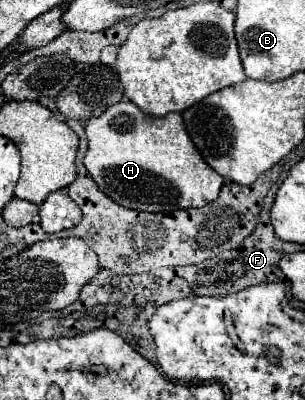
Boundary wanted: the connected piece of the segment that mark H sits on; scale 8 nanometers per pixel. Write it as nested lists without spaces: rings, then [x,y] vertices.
[[[118,102],[106,108],[100,116],[92,116],[84,122],[88,150],[84,156],[84,166],[88,174],[94,178],[98,188],[112,198],[116,204],[132,210],[142,212],[174,212],[180,208],[196,208],[206,206],[216,200],[224,180],[218,172],[214,172],[204,158],[194,148],[192,140],[188,138],[182,116],[180,114],[166,114],[162,118],[154,118],[144,114],[132,102]]]

